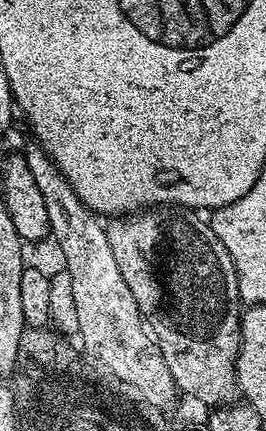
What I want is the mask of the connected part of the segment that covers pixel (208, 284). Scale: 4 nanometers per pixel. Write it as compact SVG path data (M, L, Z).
M166 206L144 209L126 221L108 222L106 229L121 277L125 277L125 285L129 285L133 292L143 321L155 336L178 390L204 403L207 409L230 404L240 394L237 357L241 337L241 300L233 257L229 257L229 249L217 241L217 233L213 233L210 222L200 212Z

